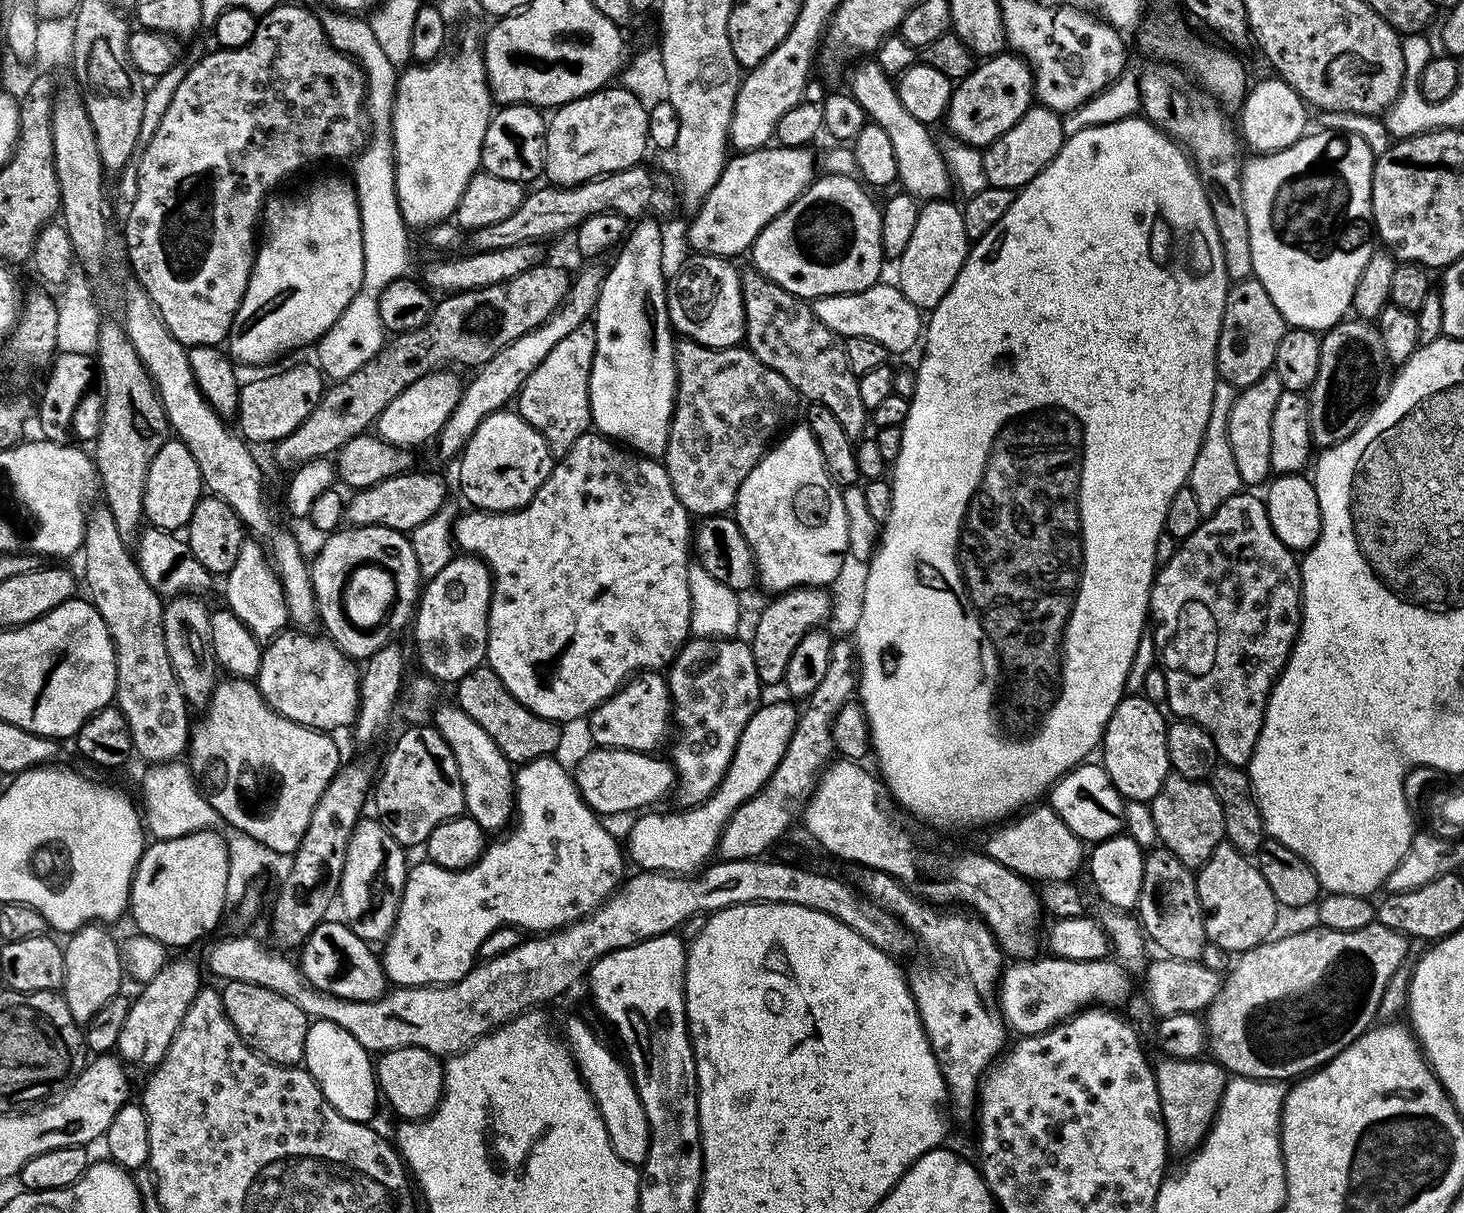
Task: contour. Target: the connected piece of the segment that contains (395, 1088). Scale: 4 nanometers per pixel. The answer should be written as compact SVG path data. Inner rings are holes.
M418 1046L379 1053L374 1064L379 1095L400 1115L401 1121L425 1120L438 1106L444 1093L444 1064L441 1057Z

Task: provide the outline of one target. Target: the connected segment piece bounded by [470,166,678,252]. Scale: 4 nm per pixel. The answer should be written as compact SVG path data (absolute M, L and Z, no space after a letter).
M645 166L618 170L614 174L599 176L581 184L547 186L529 191L523 202L502 222L490 226L471 229L471 247L478 252L486 250L506 250L506 246L541 242L550 236L562 232L571 233L583 220L602 212L617 212L625 221L635 222L651 214L656 218L665 218L678 204L678 188L671 179L656 181L656 176Z

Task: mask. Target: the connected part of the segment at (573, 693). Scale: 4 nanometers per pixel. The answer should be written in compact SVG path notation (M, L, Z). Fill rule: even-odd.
M589 430L585 432L582 438L578 438L578 442L574 442L574 446L570 446L570 450L565 456L559 457L559 459L553 463L552 473L548 475L546 482L542 482L538 494L534 494L534 498L526 507L520 508L516 512L481 512L479 510L468 510L468 513L465 511L456 519L454 529L455 547L459 549L461 553L475 554L478 556L488 565L492 574L492 600L489 603L487 667L492 668L494 674L498 674L502 686L506 686L506 690L510 690L510 694L514 694L514 698L518 698L518 702L522 702L522 706L526 706L534 714L538 714L542 718L555 720L557 722L580 719L580 721L583 721L598 705L602 702L606 702L623 684L628 683L633 674L639 674L645 670L667 669L672 661L675 660L676 655L680 653L681 648L684 647L692 630L690 626L690 582L688 581L688 570L690 567L690 537L693 535L693 532L694 524L690 519L690 514L686 510L686 506L682 506L682 502L678 502L678 494L674 494L674 486L670 486L670 474L664 469L664 465L659 459L639 455L635 451L629 450L627 447L609 440L608 437L597 434L595 431Z

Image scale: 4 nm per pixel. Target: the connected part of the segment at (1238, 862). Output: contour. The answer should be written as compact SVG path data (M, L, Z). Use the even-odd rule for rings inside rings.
M1219 844L1211 858L1195 873L1195 878L1208 942L1216 943L1227 954L1239 954L1258 947L1273 935L1278 913L1274 894L1255 863L1232 844Z

